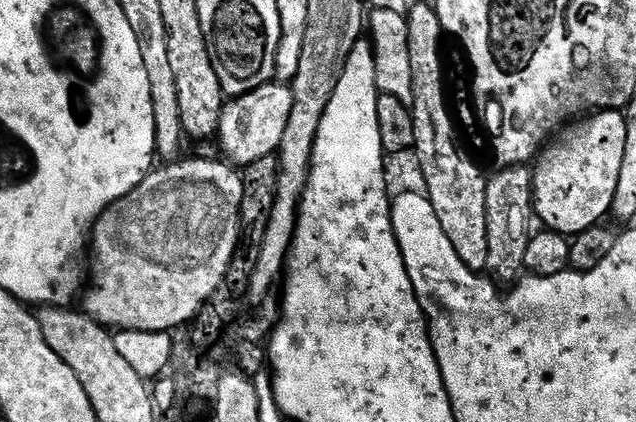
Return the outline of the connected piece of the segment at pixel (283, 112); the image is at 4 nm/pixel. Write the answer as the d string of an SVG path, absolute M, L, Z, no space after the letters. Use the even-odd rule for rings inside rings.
M284 82L263 84L258 90L229 99L222 109L218 133L220 148L225 152L223 155L236 166L247 166L250 162L258 162L258 158L273 155L282 142L282 134L286 134L292 106L292 90Z

